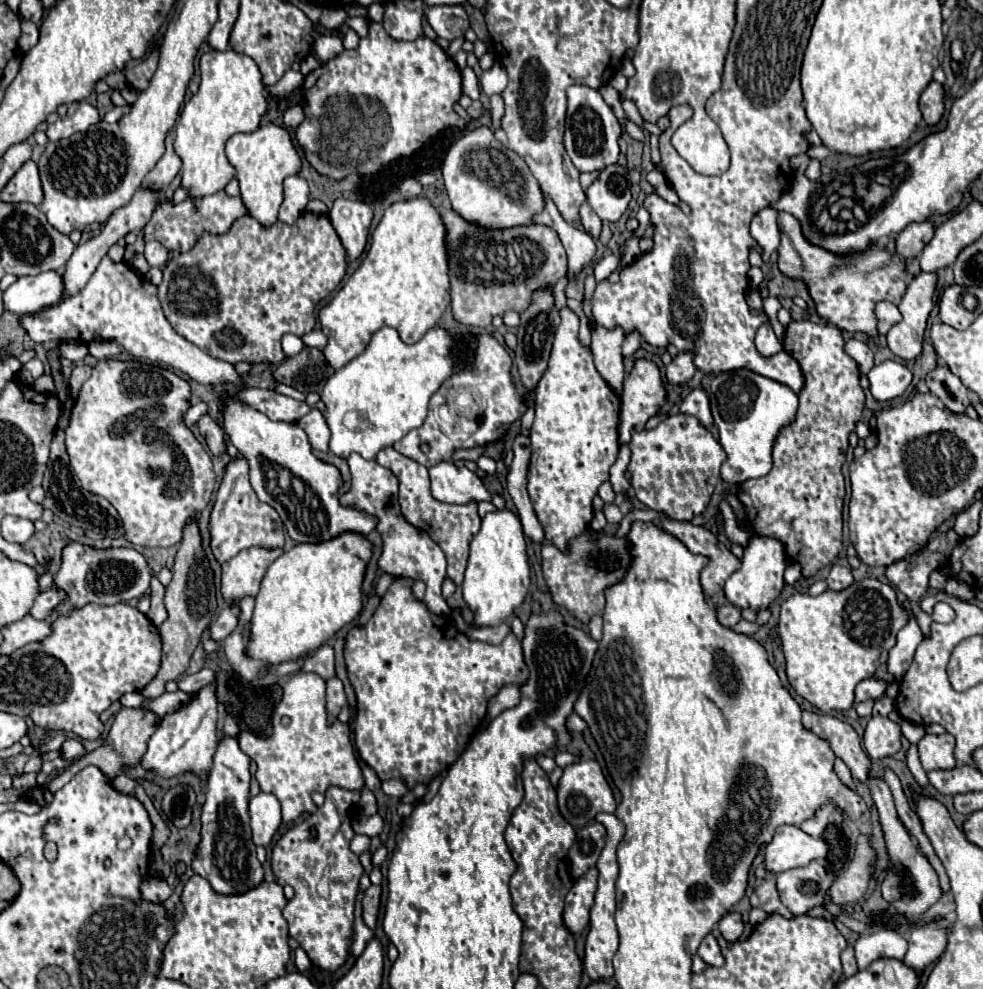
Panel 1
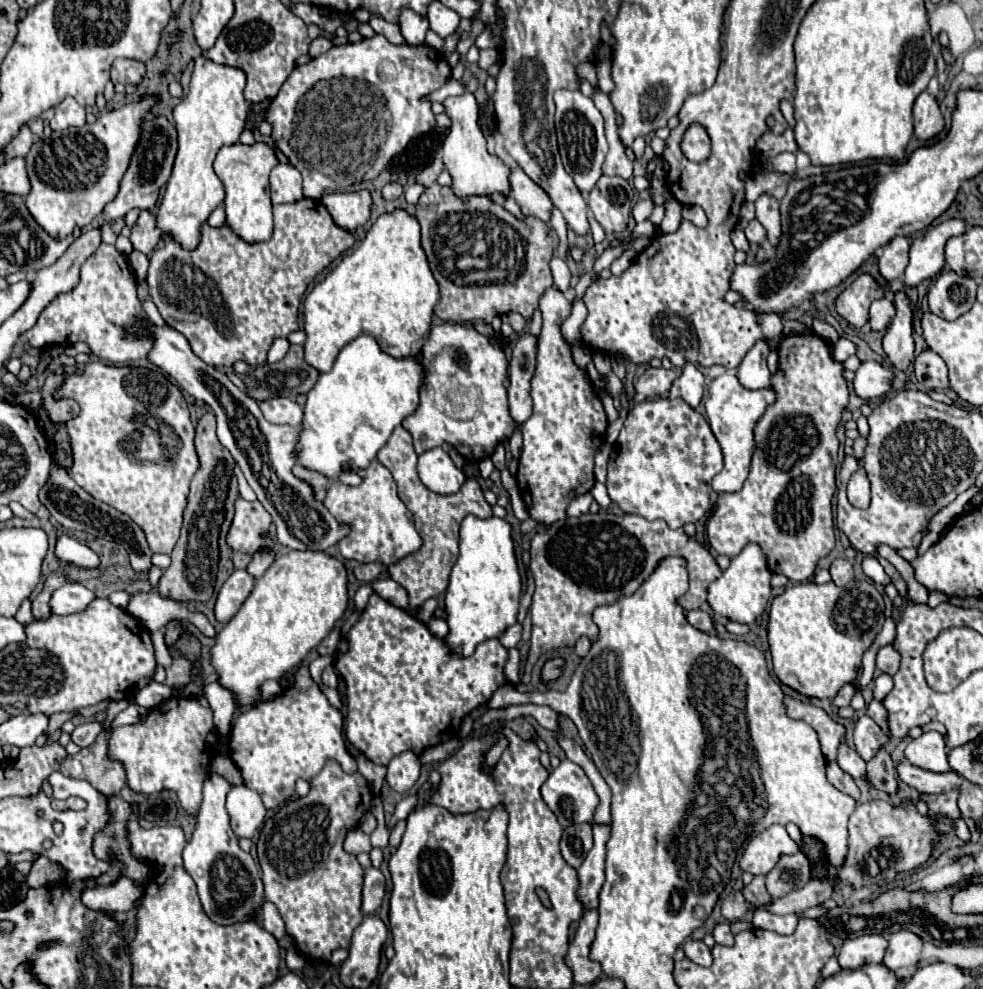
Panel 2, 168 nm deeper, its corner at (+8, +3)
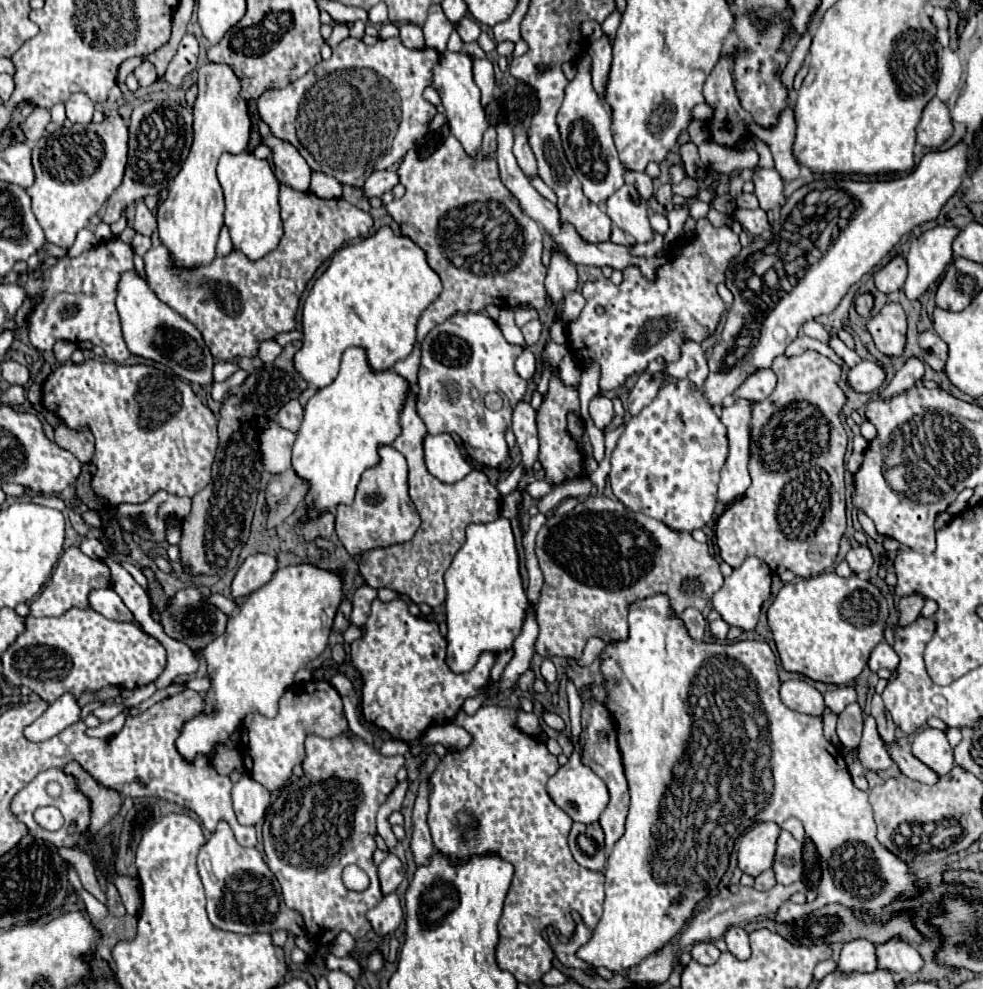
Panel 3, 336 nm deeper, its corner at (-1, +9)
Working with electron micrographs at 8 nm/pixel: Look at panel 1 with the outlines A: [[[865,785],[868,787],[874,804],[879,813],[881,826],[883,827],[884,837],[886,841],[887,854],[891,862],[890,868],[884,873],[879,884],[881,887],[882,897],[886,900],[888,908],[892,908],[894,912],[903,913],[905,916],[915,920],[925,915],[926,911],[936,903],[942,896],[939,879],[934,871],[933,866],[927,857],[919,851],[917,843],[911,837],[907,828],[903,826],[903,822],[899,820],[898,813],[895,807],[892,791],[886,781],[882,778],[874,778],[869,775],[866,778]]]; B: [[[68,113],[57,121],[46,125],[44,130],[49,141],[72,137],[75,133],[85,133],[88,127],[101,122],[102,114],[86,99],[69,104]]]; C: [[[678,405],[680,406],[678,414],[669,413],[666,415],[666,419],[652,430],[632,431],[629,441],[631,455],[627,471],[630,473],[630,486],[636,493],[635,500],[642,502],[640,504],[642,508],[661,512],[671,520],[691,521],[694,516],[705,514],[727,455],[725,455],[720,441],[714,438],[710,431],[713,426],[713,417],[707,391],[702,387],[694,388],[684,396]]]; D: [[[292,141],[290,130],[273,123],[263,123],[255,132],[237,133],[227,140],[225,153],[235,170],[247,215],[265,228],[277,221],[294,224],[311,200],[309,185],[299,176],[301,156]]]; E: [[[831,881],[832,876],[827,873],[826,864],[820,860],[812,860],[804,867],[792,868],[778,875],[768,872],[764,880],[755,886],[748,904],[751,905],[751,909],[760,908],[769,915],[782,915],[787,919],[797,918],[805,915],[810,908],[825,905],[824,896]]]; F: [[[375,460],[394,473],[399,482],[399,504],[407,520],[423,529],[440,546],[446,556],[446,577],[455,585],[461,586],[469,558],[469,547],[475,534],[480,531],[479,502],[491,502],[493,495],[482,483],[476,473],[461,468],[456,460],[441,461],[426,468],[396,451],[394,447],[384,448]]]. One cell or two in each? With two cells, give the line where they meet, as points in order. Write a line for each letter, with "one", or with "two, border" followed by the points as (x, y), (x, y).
A: one
B: one
C: two, border (679, 412), (693, 415), (709, 429)
D: two, border (298, 175), (288, 175), (282, 181), (282, 201), (278, 209), (279, 220)
E: two, border (777, 875), (776, 891), (779, 899), (796, 916)
F: two, border (429, 468), (430, 492), (437, 499), (445, 503), (460, 504), (471, 500), (478, 503)

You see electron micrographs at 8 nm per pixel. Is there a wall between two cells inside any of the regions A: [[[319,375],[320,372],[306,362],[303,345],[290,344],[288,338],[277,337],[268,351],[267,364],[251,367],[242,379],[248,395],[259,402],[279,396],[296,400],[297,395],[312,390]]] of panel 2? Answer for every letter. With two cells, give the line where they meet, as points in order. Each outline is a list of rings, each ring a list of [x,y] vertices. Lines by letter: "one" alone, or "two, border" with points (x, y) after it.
A: two, border (290, 344), (285, 354), (279, 360), (267, 364)

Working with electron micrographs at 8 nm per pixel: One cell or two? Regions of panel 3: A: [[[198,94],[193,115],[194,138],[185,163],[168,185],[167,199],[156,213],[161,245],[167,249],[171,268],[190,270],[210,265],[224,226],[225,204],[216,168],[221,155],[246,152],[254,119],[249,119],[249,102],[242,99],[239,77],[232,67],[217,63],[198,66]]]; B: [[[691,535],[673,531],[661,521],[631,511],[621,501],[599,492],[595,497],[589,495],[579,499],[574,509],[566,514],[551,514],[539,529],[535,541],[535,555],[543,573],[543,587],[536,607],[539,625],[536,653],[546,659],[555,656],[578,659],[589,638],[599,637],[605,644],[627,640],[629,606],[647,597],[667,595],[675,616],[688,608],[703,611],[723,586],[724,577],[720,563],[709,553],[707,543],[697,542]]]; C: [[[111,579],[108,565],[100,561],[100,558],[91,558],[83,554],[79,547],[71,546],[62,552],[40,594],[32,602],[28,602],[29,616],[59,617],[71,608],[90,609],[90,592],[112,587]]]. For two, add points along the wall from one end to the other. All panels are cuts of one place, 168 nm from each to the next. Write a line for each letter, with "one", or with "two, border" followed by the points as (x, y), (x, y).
A: one
B: one
C: one

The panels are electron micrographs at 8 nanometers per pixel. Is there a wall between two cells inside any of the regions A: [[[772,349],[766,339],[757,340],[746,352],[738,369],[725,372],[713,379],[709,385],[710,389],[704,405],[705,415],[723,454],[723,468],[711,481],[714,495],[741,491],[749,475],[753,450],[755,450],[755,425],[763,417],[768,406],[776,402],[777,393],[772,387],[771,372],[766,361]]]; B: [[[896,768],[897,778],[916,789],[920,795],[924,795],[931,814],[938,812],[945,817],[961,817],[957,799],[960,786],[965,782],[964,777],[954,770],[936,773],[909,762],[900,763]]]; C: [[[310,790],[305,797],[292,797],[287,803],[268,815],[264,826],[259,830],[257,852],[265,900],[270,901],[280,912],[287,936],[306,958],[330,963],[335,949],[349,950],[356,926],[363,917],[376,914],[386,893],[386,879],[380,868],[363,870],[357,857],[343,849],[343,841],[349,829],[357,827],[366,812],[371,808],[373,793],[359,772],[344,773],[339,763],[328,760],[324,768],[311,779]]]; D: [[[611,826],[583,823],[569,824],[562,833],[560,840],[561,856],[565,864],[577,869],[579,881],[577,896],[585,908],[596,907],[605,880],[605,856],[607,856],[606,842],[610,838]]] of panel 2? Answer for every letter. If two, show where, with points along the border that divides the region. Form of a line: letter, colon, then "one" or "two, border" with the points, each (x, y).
A: two, border (734, 371), (735, 377), (746, 388), (757, 389), (770, 384)
B: two, border (958, 790), (952, 789), (937, 794), (924, 795)
C: two, border (365, 870), (362, 875), (360, 893), (360, 911), (364, 916)
D: two, border (593, 826), (592, 845), (577, 869)

